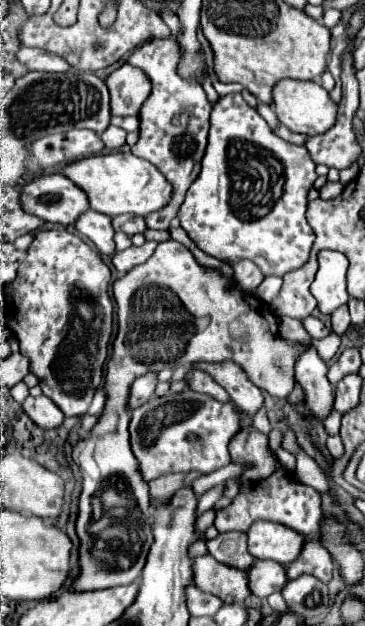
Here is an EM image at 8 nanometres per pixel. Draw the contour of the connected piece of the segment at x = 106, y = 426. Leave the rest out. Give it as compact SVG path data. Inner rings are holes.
M173 239L159 243L151 259L127 271L125 277L117 279L113 283L113 299L117 305L119 329L117 329L111 359L107 361L107 371L105 371L103 389L107 393L107 403L101 411L101 419L95 423L91 433L73 447L73 461L79 465L79 471L83 477L83 489L79 495L79 511L77 511L77 521L75 521L75 531L79 537L79 575L71 583L71 591L75 593L133 583L141 575L145 557L153 543L151 517L149 517L149 507L151 507L149 487L137 471L137 463L129 447L129 431L127 431L127 425L131 419L131 411L127 405L129 387L137 377L149 371L177 367L185 361L187 363L233 361L233 363L239 363L247 371L249 379L259 389L267 391L275 399L285 399L293 391L295 359L299 359L299 355L307 351L307 347L323 351L325 361L329 361L339 349L339 337L335 333L323 339L311 339L309 345L291 343L279 337L277 317L271 313L265 301L259 301L257 297L241 291L237 285L231 285L217 271L207 271L199 267L191 251Z

